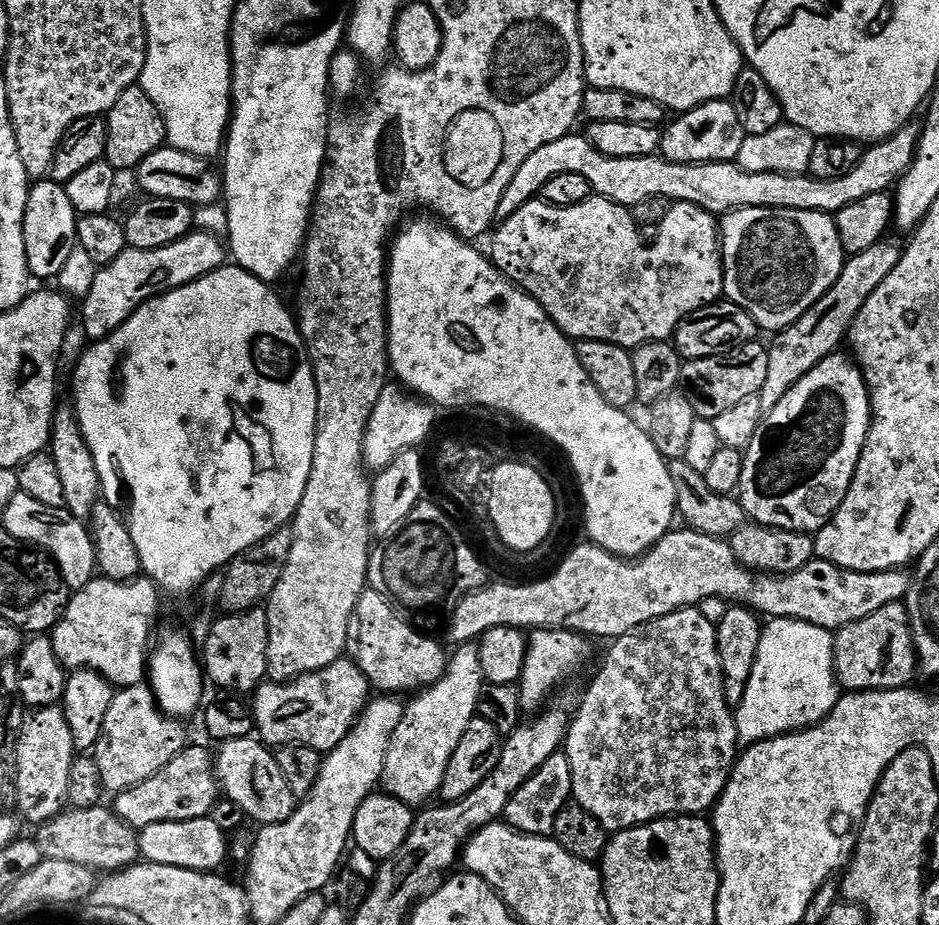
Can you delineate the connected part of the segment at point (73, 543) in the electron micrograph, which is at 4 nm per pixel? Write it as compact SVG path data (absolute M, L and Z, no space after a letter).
M19 491L14 498L10 498L10 506L6 506L2 514L2 526L23 544L47 552L55 560L69 589L85 588L97 575L96 547L92 541L89 525L79 520L67 508L43 505L42 502L38 502L37 498L32 498L30 494Z

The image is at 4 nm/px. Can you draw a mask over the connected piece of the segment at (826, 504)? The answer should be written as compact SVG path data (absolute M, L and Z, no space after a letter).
M833 354L828 356L810 374L806 374L798 381L793 388L788 391L786 398L778 402L778 406L767 409L763 413L758 430L754 438L748 443L748 447L743 449L744 465L742 466L741 482L738 489L738 499L745 513L755 523L764 524L767 528L781 528L782 530L794 530L795 532L806 532L815 534L820 529L825 528L830 522L830 518L842 506L846 494L850 490L850 482L854 478L854 470L858 466L858 458L864 449L864 443L868 437L868 427L872 425L872 403L868 397L868 387L864 381L864 373L860 371L860 365L856 363L851 355Z

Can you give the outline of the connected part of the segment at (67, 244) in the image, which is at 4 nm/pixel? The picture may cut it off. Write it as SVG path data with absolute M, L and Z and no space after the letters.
M51 178L35 181L29 187L28 201L24 211L24 237L26 238L26 262L29 273L40 280L55 281L65 267L71 265L76 243L76 222L78 214L70 194L64 185Z

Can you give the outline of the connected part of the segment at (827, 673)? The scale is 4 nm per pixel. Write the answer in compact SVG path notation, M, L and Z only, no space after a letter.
M769 619L760 633L750 682L742 702L734 708L736 739L747 746L823 724L841 695L836 682L833 633L801 620Z

